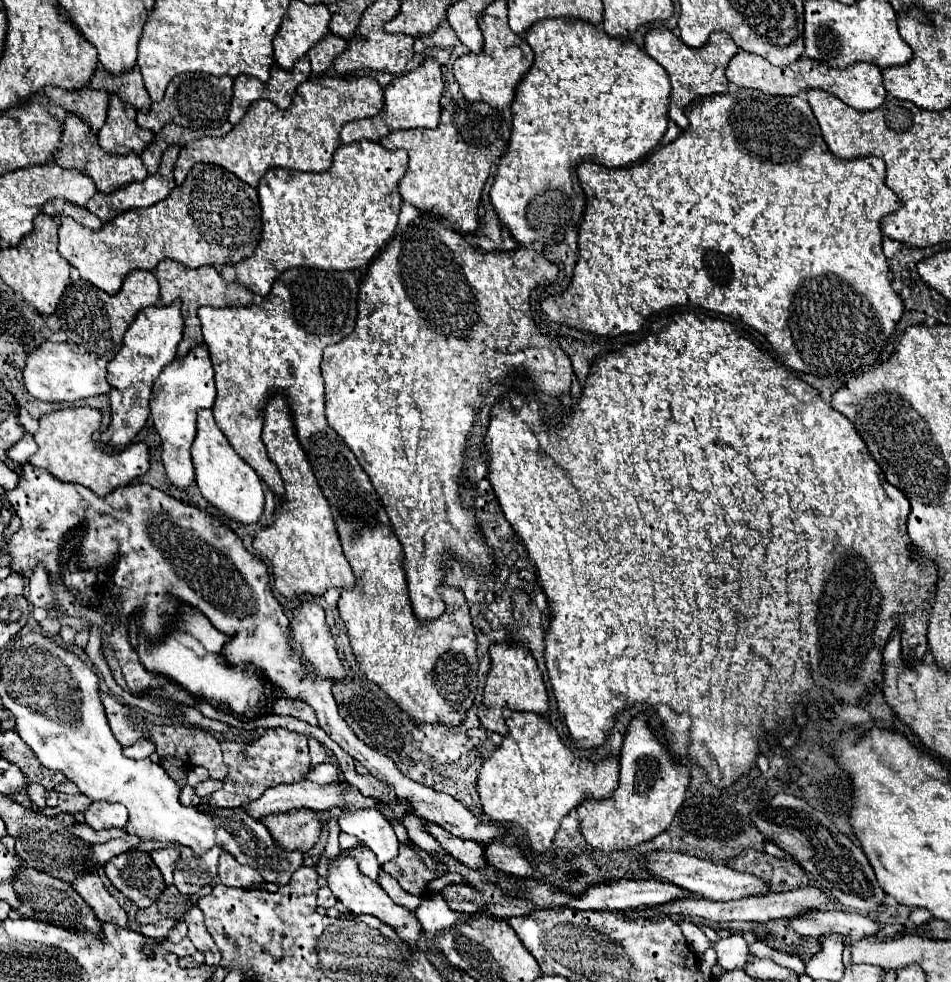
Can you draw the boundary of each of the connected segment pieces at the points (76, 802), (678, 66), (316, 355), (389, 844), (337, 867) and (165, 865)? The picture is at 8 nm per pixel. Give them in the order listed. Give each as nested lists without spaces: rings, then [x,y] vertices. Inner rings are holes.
[[[60,794],[58,796],[58,804],[54,808],[42,808],[44,814],[60,814],[60,812],[68,812],[68,814],[78,814],[78,812],[84,812],[88,806],[90,806],[90,798],[84,796],[84,794],[76,794],[76,796],[70,796],[70,794]]]
[[[652,28],[644,36],[644,48],[646,52],[666,68],[672,84],[670,92],[670,106],[668,116],[682,128],[688,128],[688,118],[684,116],[684,108],[696,98],[696,96],[708,96],[708,94],[726,94],[728,92],[728,80],[724,76],[724,70],[730,62],[730,58],[738,52],[738,46],[726,32],[712,32],[708,42],[700,48],[686,46],[680,38],[676,38],[668,28]]]
[[[300,266],[284,270],[262,302],[230,308],[198,308],[204,342],[208,344],[216,372],[218,394],[212,412],[218,428],[282,500],[282,480],[274,462],[266,456],[260,434],[266,400],[276,392],[286,394],[290,398],[300,444],[332,512],[336,512],[334,516],[378,516],[380,510],[378,494],[368,474],[362,470],[352,450],[328,426],[324,416],[324,380],[320,374],[322,350],[328,344],[344,340],[354,330],[358,316],[356,298],[358,282],[354,272],[326,272]]]
[[[362,810],[362,812],[342,812],[338,814],[338,824],[340,824],[340,830],[346,832],[346,834],[352,834],[356,836],[364,846],[368,846],[376,858],[378,858],[378,864],[386,864],[390,860],[394,860],[398,856],[398,848],[400,848],[400,842],[392,830],[392,826],[380,816],[378,810]]]
[[[344,852],[330,864],[330,876],[328,876],[328,886],[330,890],[334,892],[334,896],[354,914],[372,914],[376,916],[378,920],[382,920],[384,924],[392,926],[398,936],[402,938],[402,942],[406,942],[410,948],[418,948],[418,940],[420,940],[420,934],[422,934],[422,926],[418,922],[418,918],[414,916],[414,912],[410,912],[408,908],[400,906],[400,904],[394,904],[390,900],[390,896],[380,888],[378,882],[370,880],[368,876],[362,876],[362,872],[358,870],[356,862],[346,856]]]
[[[166,846],[166,848],[162,848],[162,850],[150,852],[150,858],[152,858],[154,864],[160,868],[166,886],[172,886],[172,884],[174,884],[174,880],[172,880],[172,870],[174,870],[174,862],[178,860],[178,856],[180,856],[180,852],[178,852],[178,848],[174,848],[174,846]]]

